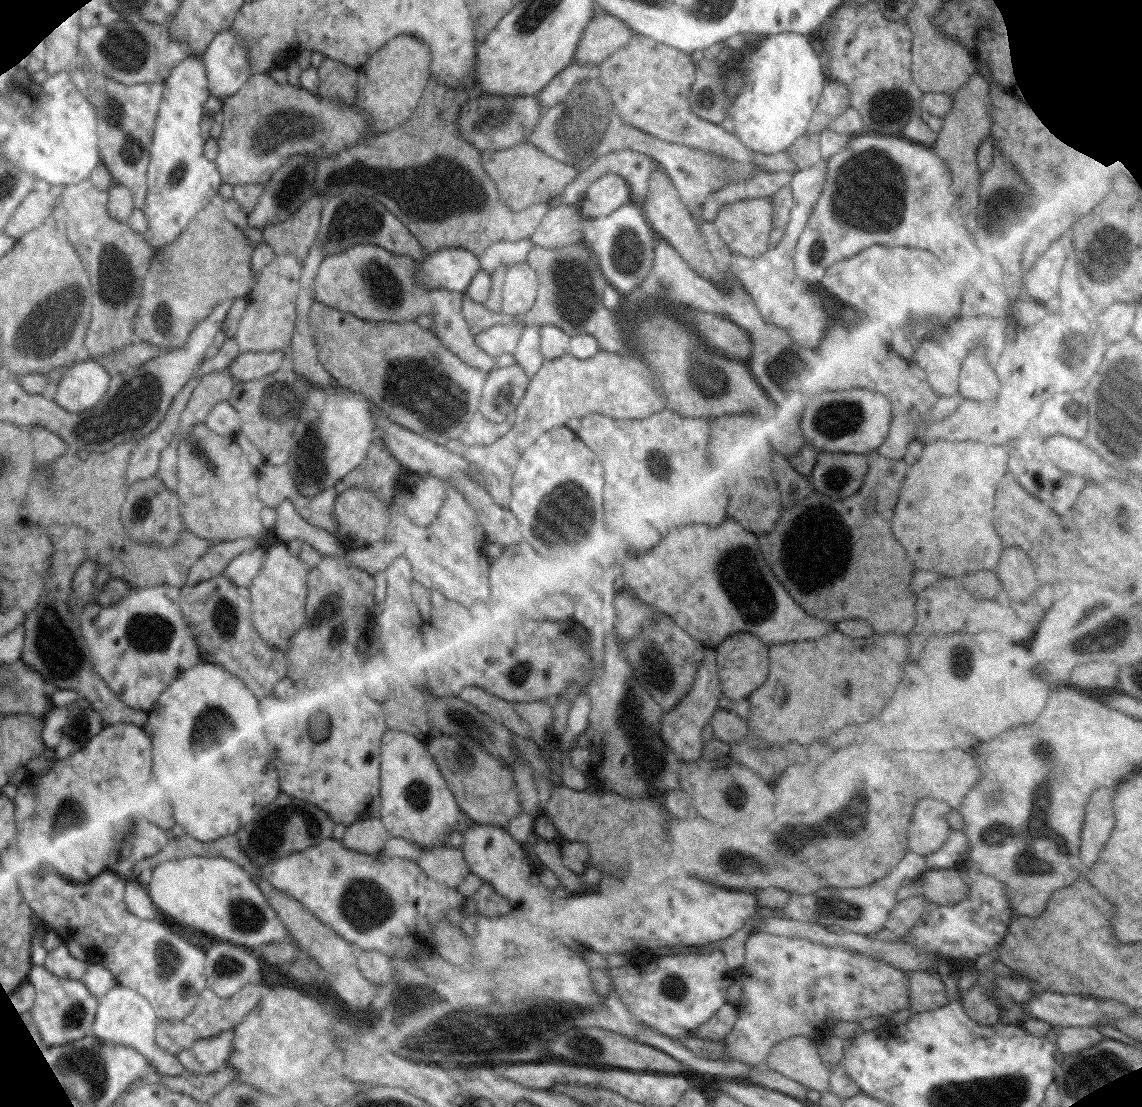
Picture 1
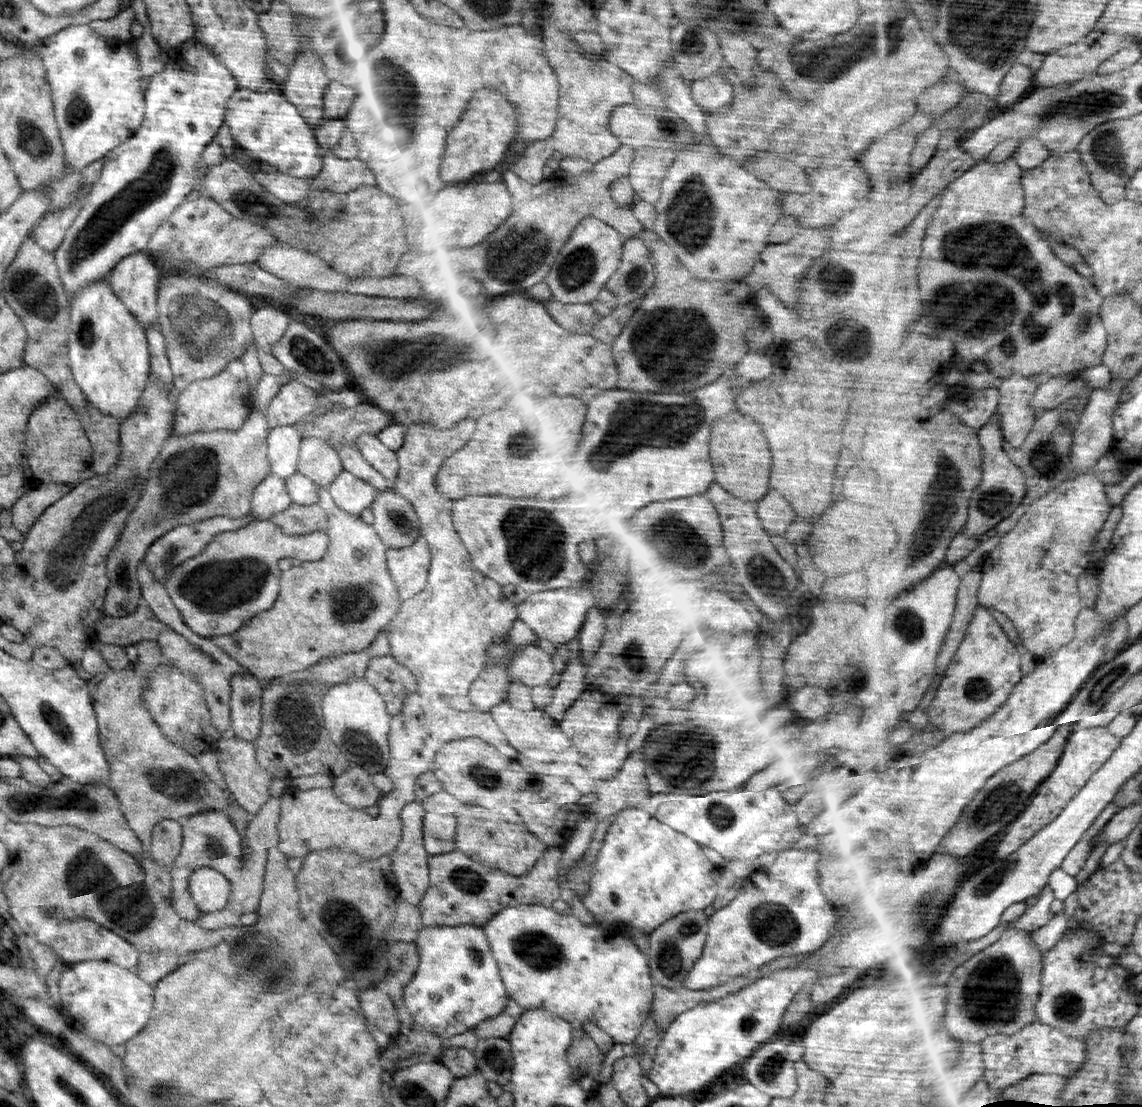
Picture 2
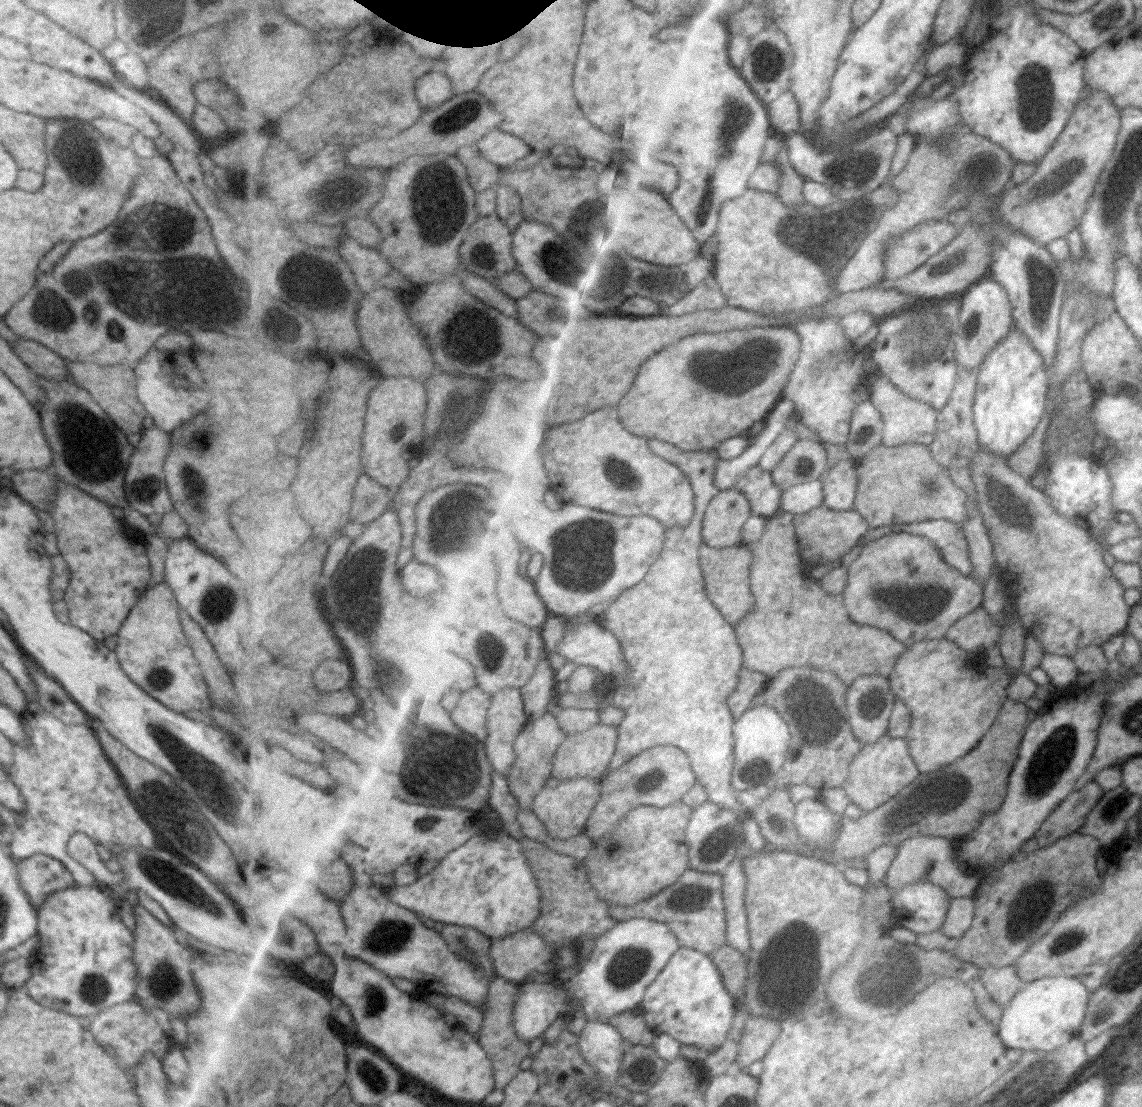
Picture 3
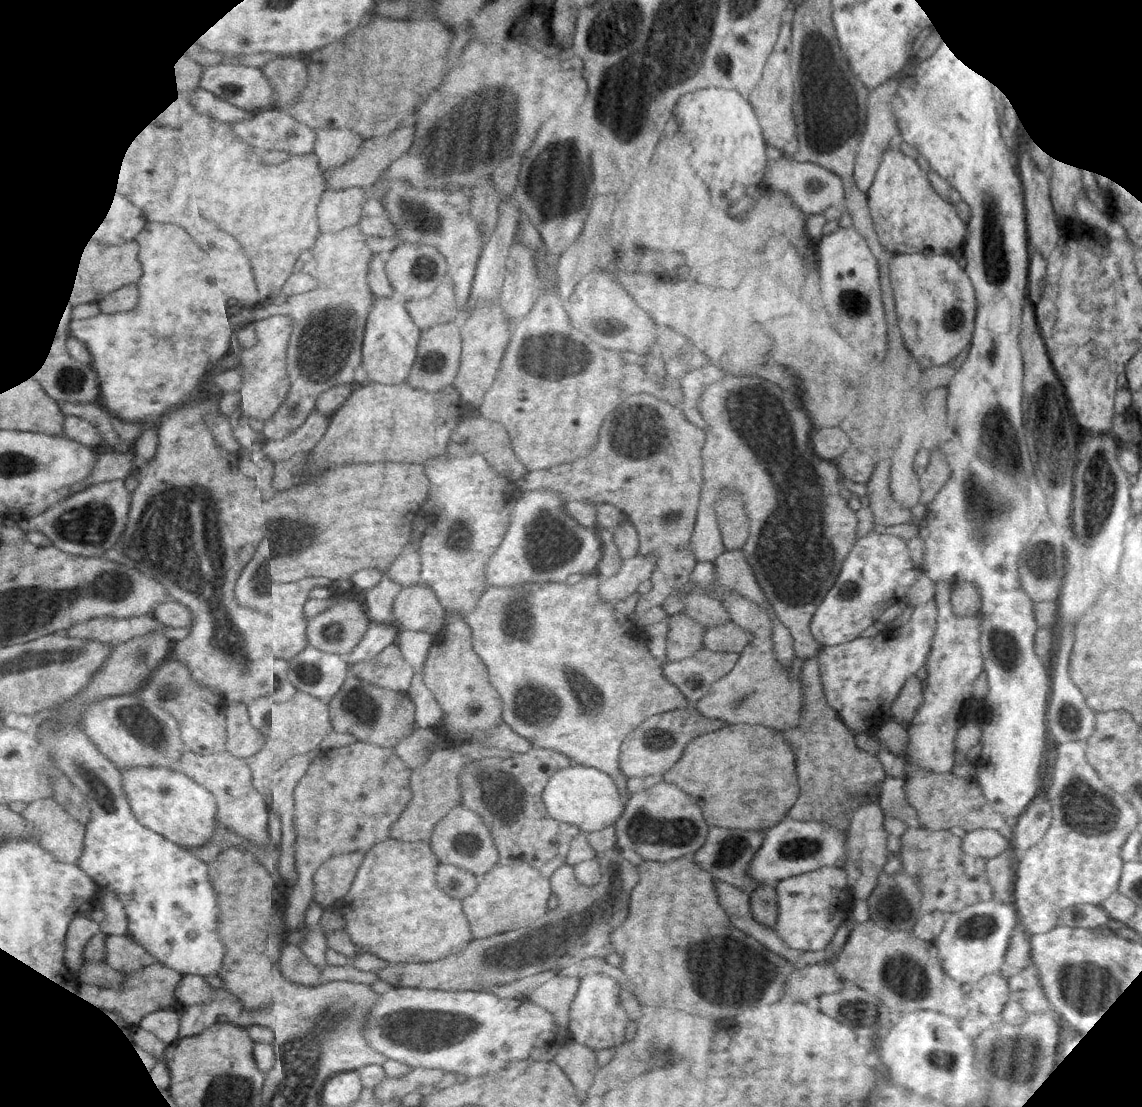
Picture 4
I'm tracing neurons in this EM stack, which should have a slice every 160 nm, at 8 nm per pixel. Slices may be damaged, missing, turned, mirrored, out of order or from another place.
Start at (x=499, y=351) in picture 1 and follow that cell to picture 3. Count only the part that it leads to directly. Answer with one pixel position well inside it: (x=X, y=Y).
(x=763, y=496)

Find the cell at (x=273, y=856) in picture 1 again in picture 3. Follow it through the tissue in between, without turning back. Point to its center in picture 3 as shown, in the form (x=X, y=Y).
(x=466, y=943)

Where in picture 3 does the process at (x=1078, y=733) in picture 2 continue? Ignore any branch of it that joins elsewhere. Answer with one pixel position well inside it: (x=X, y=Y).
(x=66, y=787)

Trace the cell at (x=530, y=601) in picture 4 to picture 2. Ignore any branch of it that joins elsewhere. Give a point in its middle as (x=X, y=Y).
(x=444, y=635)

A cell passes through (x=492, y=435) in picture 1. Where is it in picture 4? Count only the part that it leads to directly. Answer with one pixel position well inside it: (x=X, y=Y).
(x=454, y=673)

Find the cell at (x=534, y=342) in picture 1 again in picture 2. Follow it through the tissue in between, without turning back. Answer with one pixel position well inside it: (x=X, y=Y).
(x=352, y=458)

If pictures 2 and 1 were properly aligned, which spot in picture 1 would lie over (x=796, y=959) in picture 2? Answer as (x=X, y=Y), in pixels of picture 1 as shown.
(x=339, y=934)

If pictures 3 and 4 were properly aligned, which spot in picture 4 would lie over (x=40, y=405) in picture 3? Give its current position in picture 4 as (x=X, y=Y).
(x=827, y=47)

